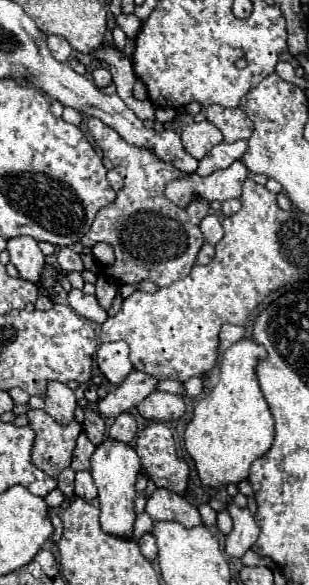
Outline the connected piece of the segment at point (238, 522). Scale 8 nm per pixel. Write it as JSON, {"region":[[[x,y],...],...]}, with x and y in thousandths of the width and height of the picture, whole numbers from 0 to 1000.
{"region":[[[754,860],[735,867],[735,874],[754,884],[754,908],[735,915],[728,942],[748,952],[786,952],[793,942],[806,942],[832,925],[845,904],[799,870],[780,870]]]}

